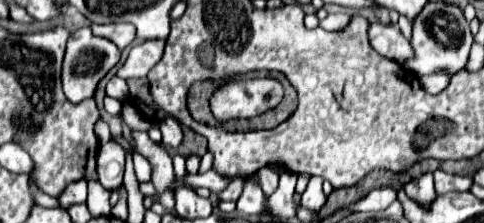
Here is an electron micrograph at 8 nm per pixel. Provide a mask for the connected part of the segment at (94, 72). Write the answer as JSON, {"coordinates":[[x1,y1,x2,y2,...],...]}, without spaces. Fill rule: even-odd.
{"coordinates":[[81,27,75,33,71,33,71,37,67,39,63,71,61,71,63,93,67,95,67,99,71,103,79,103,83,99,93,97,97,83,109,73,111,67,115,67,119,63,119,57,121,57,121,51,117,49,117,45,113,45,111,41,107,41,103,37,95,37,89,27]]}

